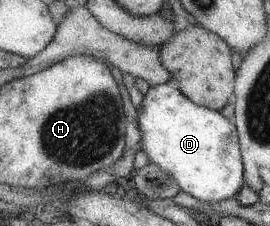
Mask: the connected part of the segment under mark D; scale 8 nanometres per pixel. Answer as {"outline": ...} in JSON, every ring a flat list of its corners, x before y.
{"outline":[[172,81,150,86,142,97,136,122,140,134,139,150,145,153,150,163,167,172,182,192,201,202,216,202,234,196,244,185,242,153,235,125,219,111,193,103]]}

